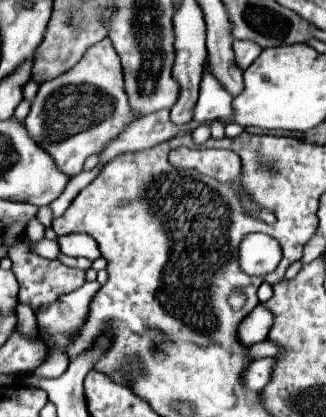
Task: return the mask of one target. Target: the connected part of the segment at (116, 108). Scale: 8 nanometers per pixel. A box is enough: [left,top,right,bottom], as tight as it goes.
[24,39,136,175]

